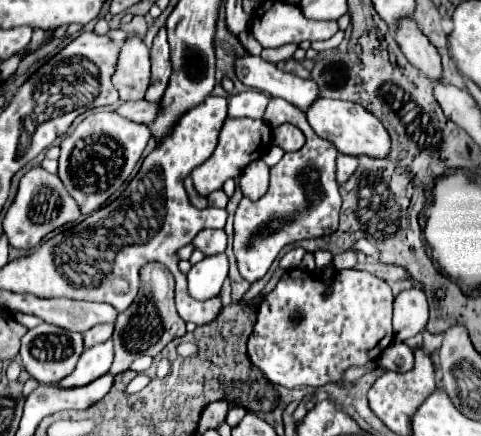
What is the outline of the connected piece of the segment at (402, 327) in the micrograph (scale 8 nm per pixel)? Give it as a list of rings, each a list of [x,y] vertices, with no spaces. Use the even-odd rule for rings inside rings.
[[[402,290],[394,298],[394,332],[398,340],[406,340],[424,330],[428,322],[428,302],[422,290]]]

